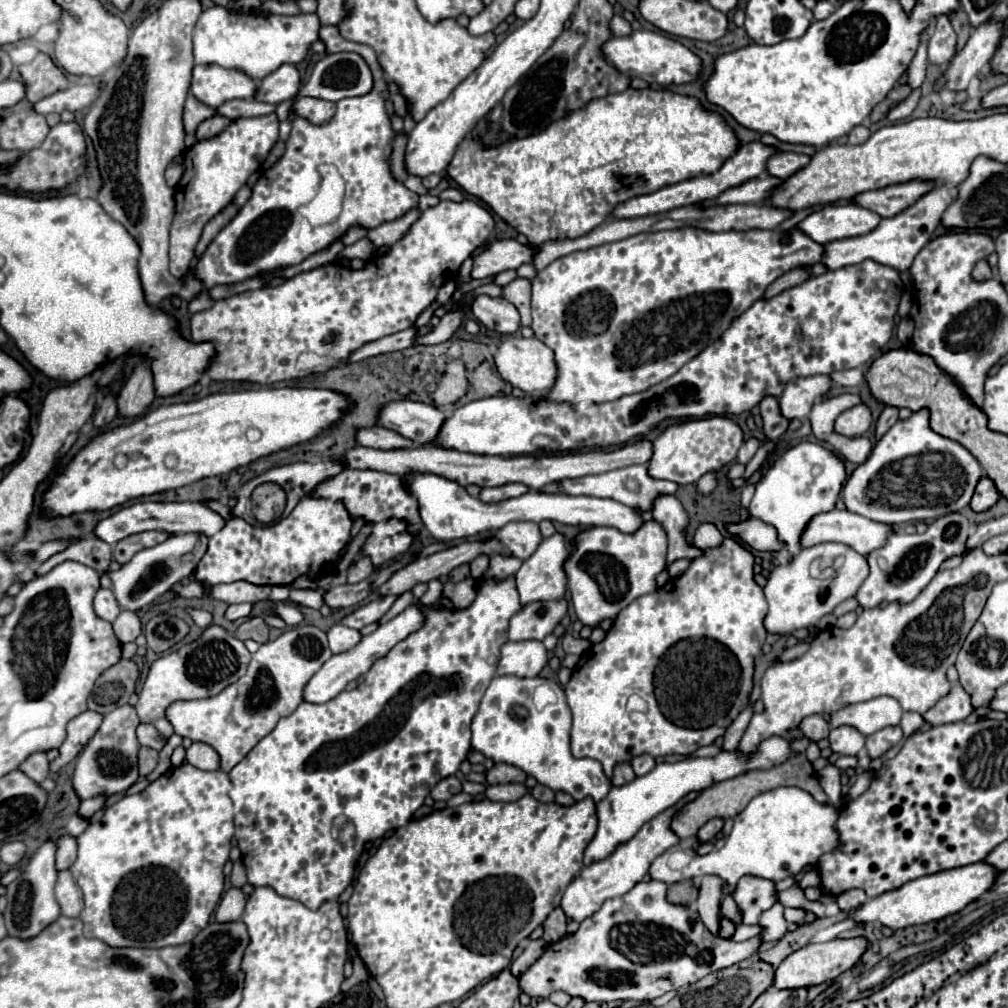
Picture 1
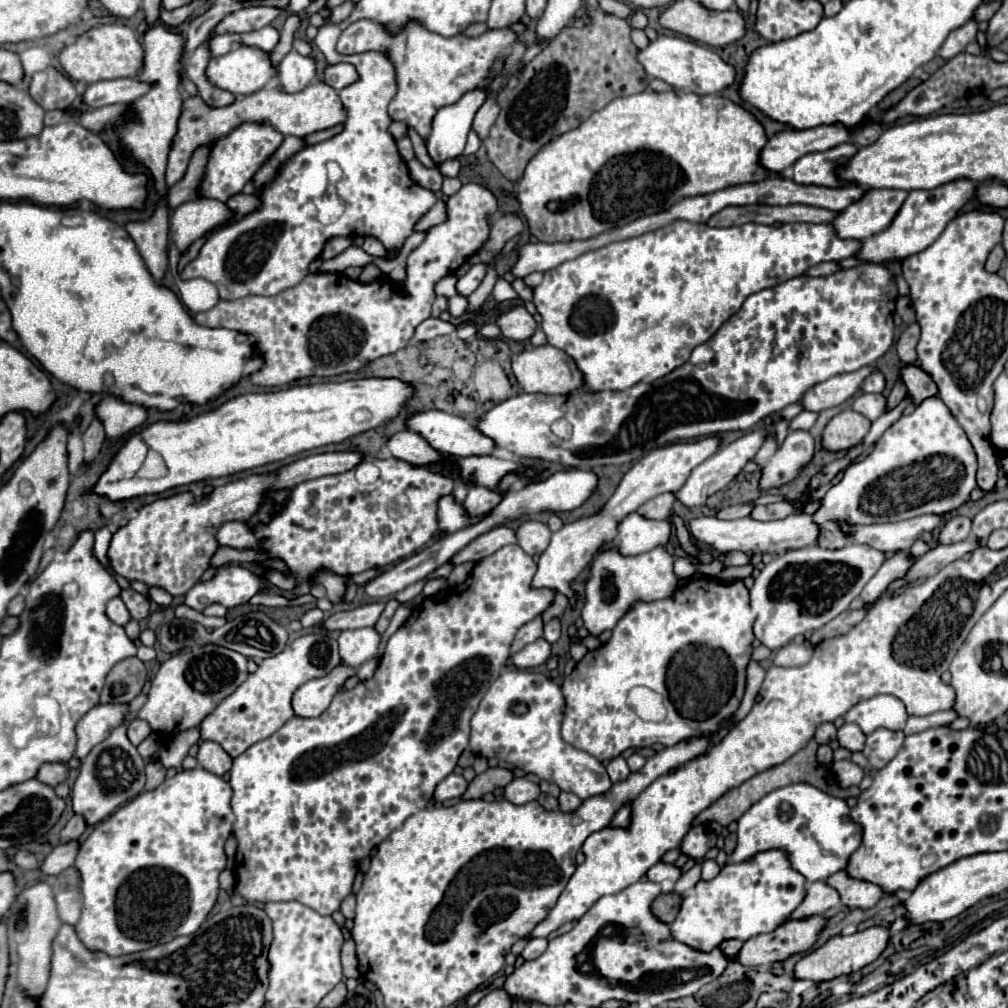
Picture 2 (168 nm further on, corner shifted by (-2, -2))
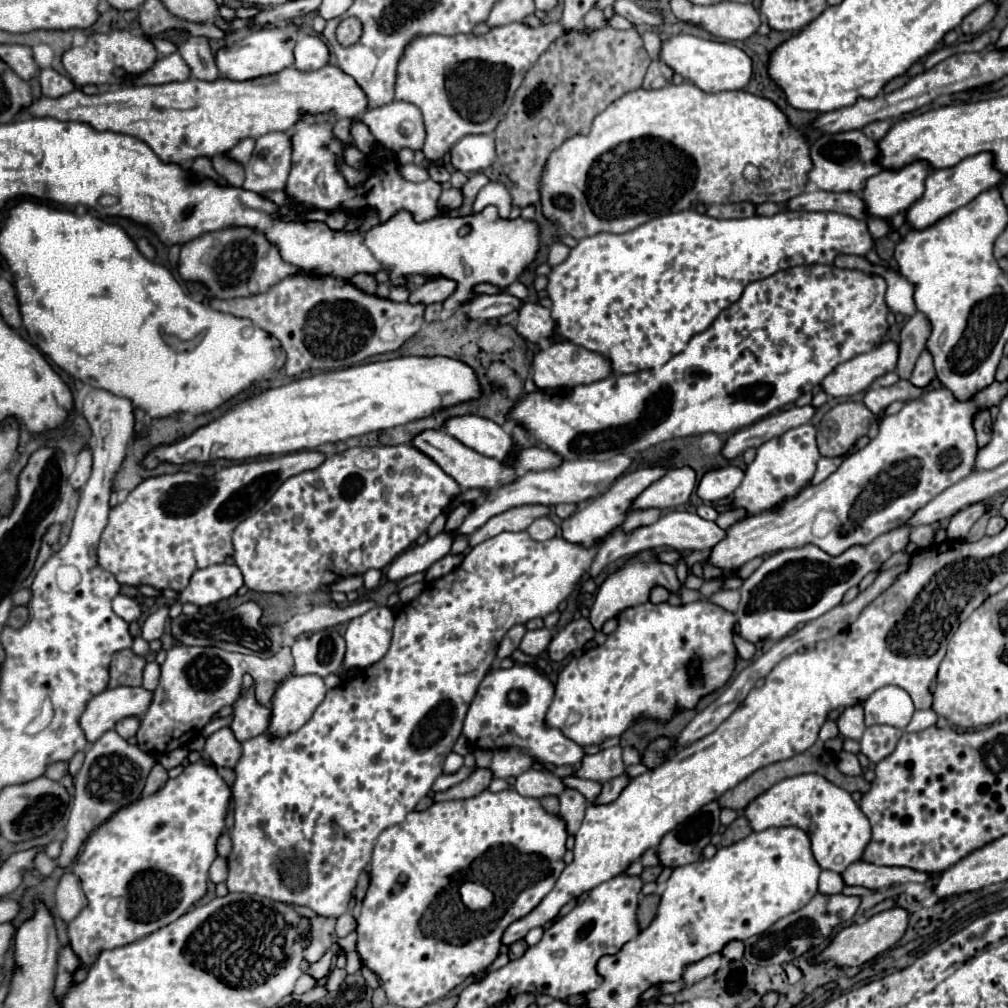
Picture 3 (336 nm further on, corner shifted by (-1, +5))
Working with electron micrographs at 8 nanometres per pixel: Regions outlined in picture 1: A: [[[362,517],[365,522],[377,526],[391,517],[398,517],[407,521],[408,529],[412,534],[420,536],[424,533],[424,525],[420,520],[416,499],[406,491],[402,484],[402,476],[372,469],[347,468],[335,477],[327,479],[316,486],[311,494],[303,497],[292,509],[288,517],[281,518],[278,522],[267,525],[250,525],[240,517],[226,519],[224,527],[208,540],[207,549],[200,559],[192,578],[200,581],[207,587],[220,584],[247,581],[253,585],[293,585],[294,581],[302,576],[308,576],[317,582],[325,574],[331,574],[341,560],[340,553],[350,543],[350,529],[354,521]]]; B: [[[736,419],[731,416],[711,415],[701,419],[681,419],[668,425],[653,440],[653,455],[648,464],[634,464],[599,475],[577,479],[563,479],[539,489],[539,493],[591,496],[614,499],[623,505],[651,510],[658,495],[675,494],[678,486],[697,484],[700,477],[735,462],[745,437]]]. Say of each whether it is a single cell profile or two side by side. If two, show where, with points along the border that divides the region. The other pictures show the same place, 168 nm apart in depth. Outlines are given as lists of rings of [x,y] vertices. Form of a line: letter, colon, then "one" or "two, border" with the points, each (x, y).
A: two, border (311, 494), (339, 499), (354, 520)
B: two, border (647, 464), (647, 472), (656, 479), (673, 480), (679, 485)

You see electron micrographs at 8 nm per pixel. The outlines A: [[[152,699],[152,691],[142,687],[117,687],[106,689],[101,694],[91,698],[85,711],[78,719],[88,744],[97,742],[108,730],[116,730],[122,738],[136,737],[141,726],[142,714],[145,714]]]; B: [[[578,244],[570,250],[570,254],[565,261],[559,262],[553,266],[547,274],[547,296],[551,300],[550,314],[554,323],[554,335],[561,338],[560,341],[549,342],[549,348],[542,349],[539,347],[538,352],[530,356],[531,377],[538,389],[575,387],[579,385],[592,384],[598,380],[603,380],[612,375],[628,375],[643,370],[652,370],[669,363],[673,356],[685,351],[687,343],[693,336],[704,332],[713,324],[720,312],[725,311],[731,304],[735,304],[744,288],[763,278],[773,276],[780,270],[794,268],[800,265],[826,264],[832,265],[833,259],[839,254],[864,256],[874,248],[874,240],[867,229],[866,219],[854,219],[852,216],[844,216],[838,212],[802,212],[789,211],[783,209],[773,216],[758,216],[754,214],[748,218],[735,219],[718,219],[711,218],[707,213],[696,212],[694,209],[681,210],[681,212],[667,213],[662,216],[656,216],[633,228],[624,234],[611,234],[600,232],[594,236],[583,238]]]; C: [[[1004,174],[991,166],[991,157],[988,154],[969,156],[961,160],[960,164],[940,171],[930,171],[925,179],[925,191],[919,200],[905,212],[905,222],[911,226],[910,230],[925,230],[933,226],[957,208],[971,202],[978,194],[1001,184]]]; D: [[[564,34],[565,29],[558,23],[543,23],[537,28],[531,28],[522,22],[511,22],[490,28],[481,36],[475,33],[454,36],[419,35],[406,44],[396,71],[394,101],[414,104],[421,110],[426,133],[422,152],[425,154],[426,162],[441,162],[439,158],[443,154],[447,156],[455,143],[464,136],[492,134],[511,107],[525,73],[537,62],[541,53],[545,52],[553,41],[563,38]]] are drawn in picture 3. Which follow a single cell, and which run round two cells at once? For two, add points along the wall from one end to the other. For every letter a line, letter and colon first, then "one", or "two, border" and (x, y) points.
A: two, border (139, 717), (137, 715), (123, 717), (114, 728)
B: two, border (561, 339), (568, 340), (602, 355), (608, 361), (609, 370), (612, 374)
C: one
D: one

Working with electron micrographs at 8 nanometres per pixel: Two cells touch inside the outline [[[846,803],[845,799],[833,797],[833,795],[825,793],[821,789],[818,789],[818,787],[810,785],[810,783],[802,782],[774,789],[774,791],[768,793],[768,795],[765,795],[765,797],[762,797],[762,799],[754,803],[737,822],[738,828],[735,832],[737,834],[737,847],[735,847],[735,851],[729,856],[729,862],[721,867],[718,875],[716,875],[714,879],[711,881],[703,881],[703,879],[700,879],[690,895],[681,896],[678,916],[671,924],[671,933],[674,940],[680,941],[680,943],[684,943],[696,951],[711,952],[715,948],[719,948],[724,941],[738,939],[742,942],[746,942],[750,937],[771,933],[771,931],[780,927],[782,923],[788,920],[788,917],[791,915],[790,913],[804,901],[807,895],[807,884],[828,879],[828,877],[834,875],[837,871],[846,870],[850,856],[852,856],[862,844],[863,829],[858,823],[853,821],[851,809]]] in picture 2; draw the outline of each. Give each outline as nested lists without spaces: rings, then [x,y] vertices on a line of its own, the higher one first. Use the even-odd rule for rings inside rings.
[[[794,783],[786,787],[779,787],[754,803],[737,822],[737,847],[729,856],[729,863],[743,863],[753,858],[760,851],[770,849],[781,850],[786,853],[790,864],[795,871],[806,877],[807,884],[814,881],[828,879],[837,871],[846,870],[850,856],[862,844],[863,829],[854,822],[851,809],[845,799],[833,797],[810,783]]]
[[[770,849],[760,851],[743,863],[726,863],[711,881],[700,879],[690,895],[682,895],[678,916],[671,924],[674,940],[688,945],[696,951],[711,952],[727,940],[738,939],[746,942],[750,937],[771,933],[788,920],[790,913],[804,901],[807,895],[807,882],[804,875],[795,871],[786,853]]]

